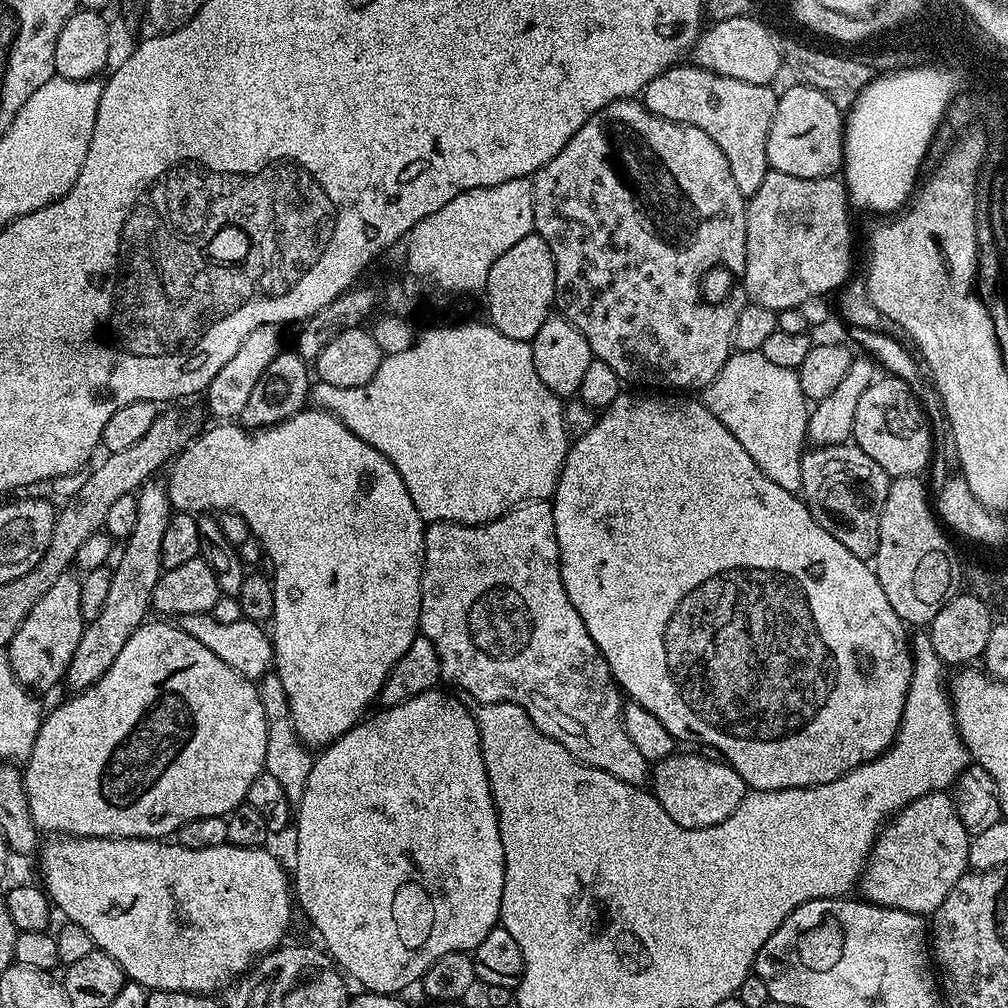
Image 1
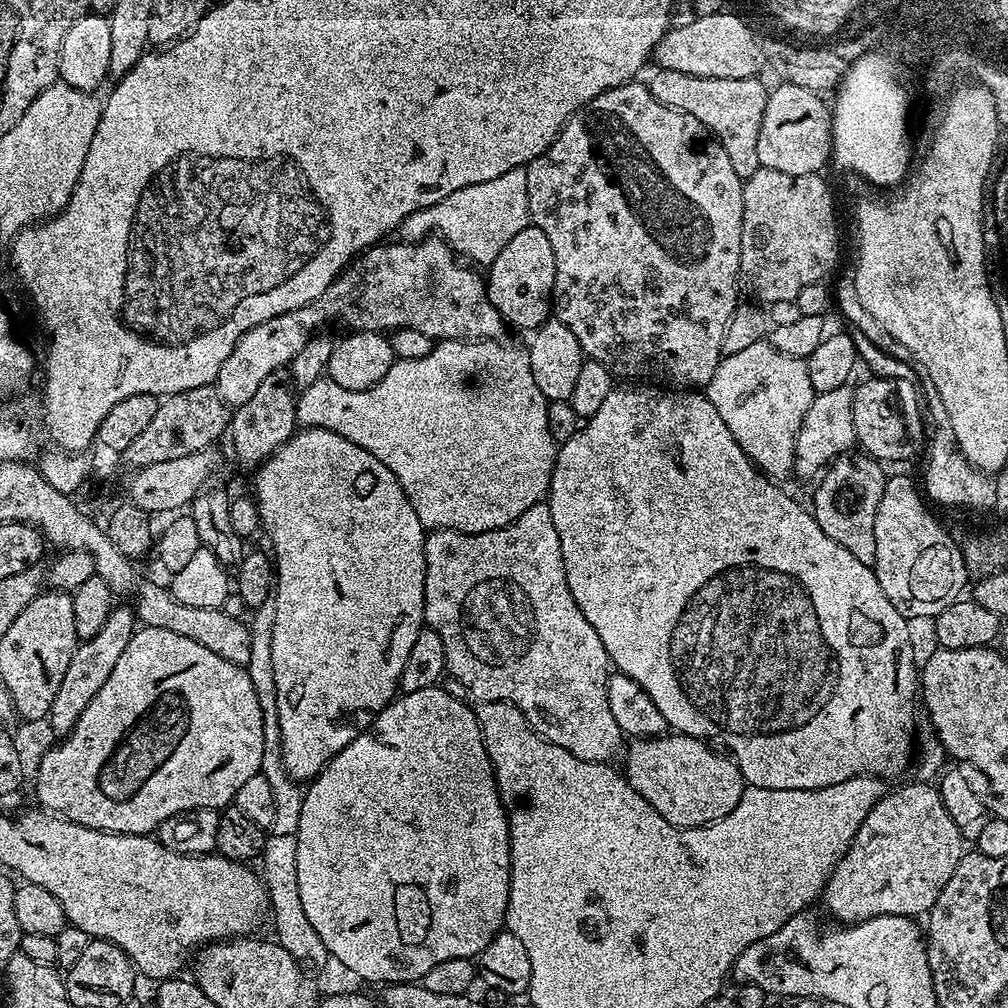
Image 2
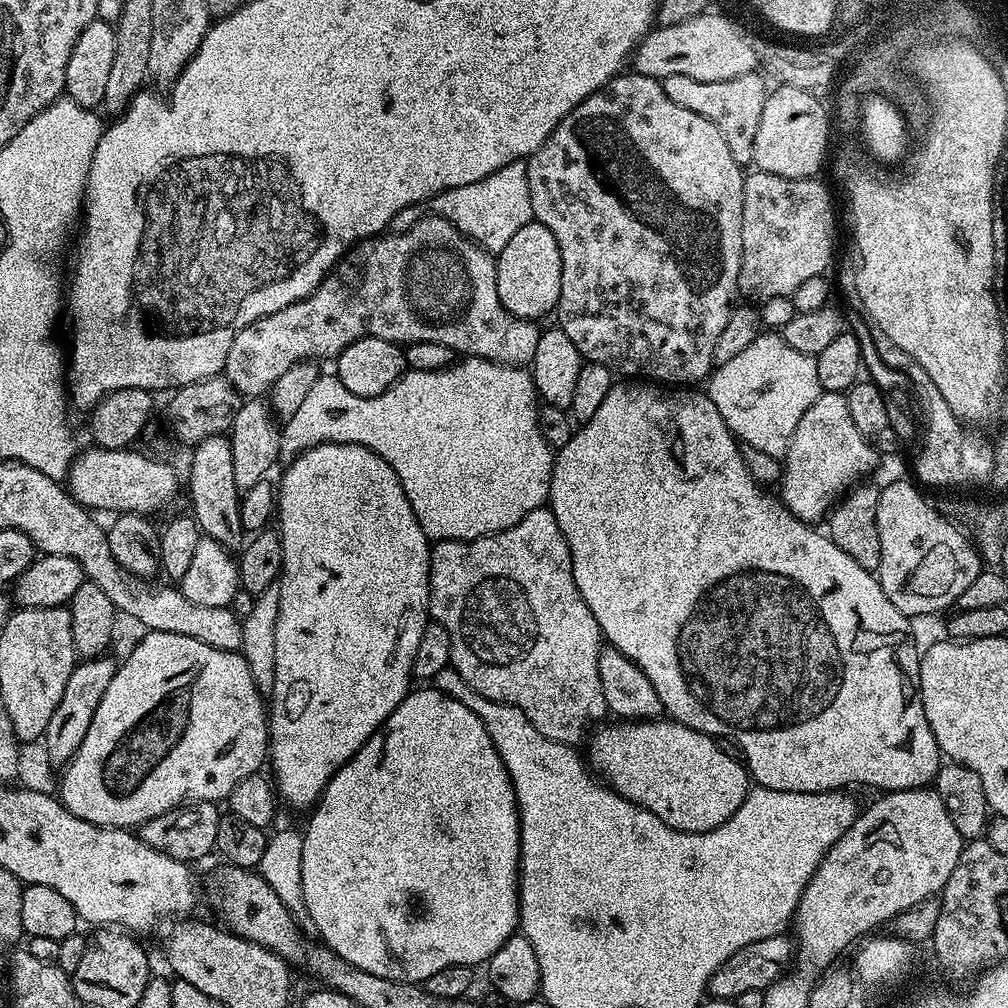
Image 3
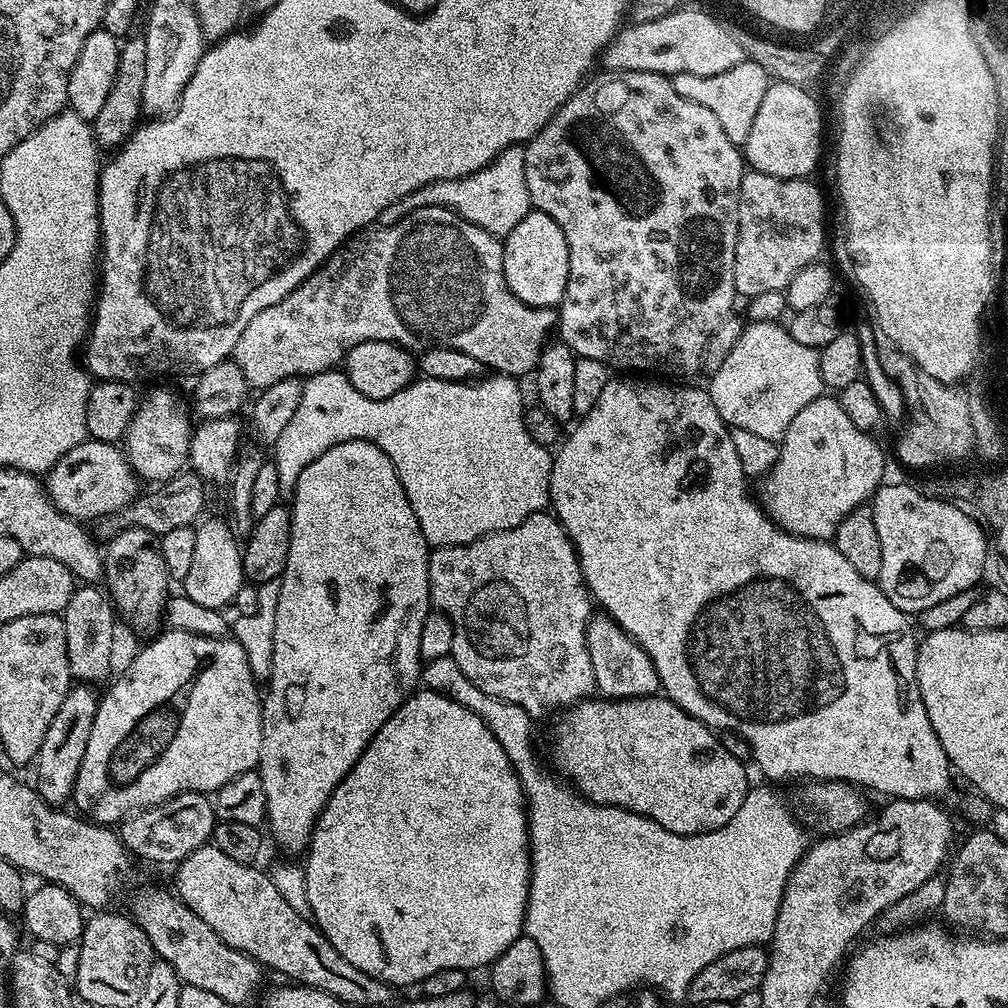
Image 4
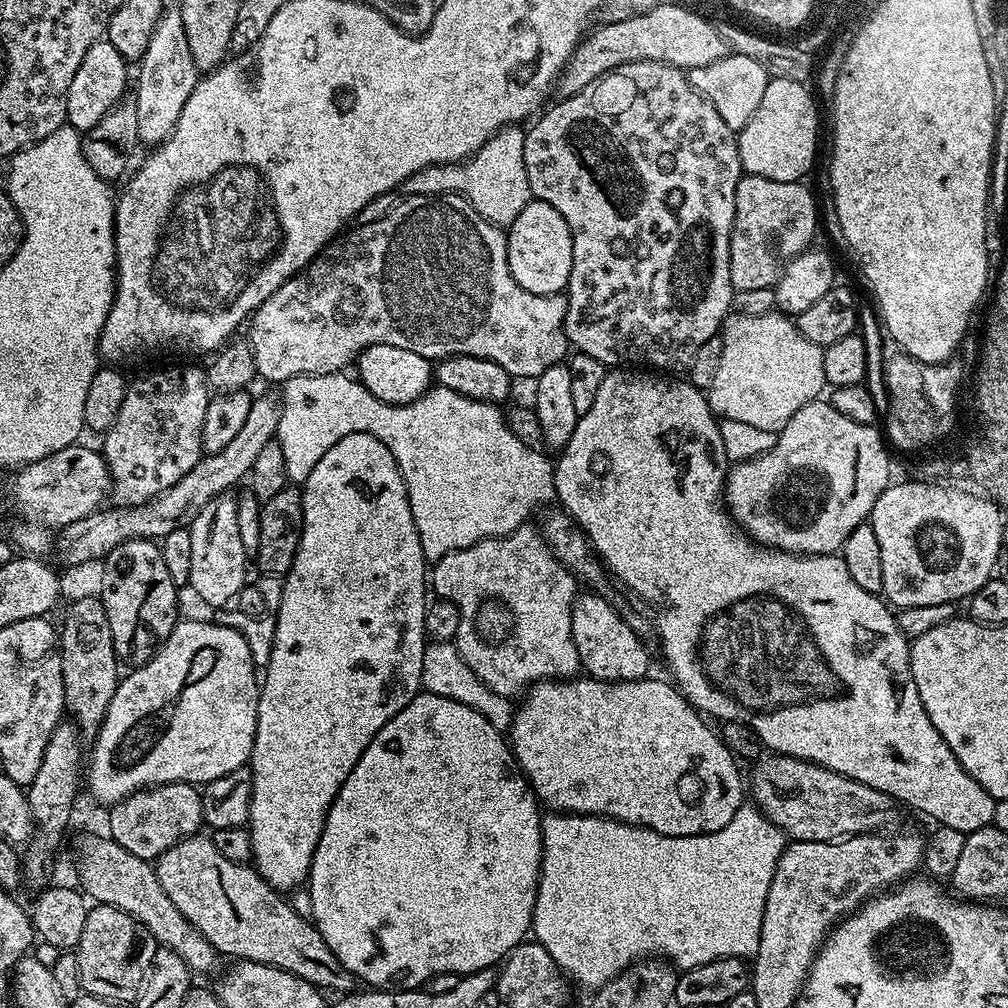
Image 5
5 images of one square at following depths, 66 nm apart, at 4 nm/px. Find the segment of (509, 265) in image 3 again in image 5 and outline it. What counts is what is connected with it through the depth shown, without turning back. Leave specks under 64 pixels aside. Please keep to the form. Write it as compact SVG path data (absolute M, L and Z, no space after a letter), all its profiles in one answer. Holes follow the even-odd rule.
M535 198L529 200L526 210L522 210L522 214L518 214L518 218L514 218L514 222L507 225L506 235L510 274L514 274L514 282L518 282L518 286L522 286L522 290L530 290L530 294L555 296L567 289L574 258L572 235L570 226L566 226L566 218L562 218L562 214L558 214L558 210L554 210L554 206L550 206L550 202L542 202Z

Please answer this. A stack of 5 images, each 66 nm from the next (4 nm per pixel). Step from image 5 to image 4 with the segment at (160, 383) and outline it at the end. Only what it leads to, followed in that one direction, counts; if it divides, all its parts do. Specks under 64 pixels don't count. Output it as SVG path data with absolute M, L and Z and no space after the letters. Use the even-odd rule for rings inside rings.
M156 388L136 405L136 413L122 441L124 457L141 481L169 481L188 464L193 427L194 420L185 397L183 400L168 388Z

